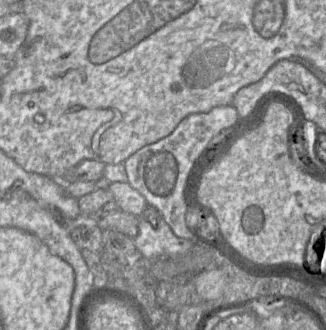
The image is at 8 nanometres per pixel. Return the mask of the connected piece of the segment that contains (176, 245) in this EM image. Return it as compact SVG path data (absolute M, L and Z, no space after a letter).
M139 218L134 243L146 258L184 255L195 244L189 239L176 236L163 218L156 225Z

